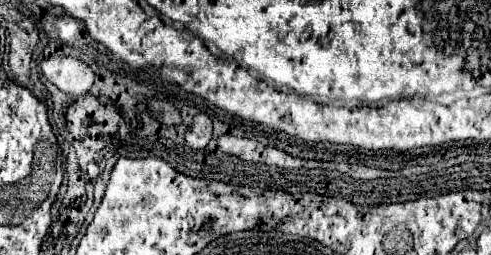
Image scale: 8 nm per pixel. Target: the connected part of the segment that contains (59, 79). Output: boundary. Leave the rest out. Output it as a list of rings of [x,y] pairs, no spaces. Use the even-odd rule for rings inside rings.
[[[71,56],[45,58],[41,62],[41,70],[43,70],[43,76],[49,82],[53,82],[59,90],[67,94],[75,94],[75,96],[89,92],[91,82],[95,80],[93,70],[81,60],[71,58]]]

